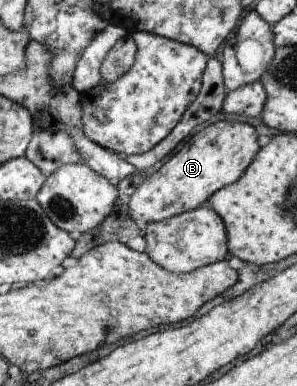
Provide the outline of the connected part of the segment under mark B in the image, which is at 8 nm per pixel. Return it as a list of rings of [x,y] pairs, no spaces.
[[[216,121],[206,126],[135,191],[130,200],[130,215],[149,225],[208,205],[215,193],[246,173],[262,147],[258,130],[252,124]]]

